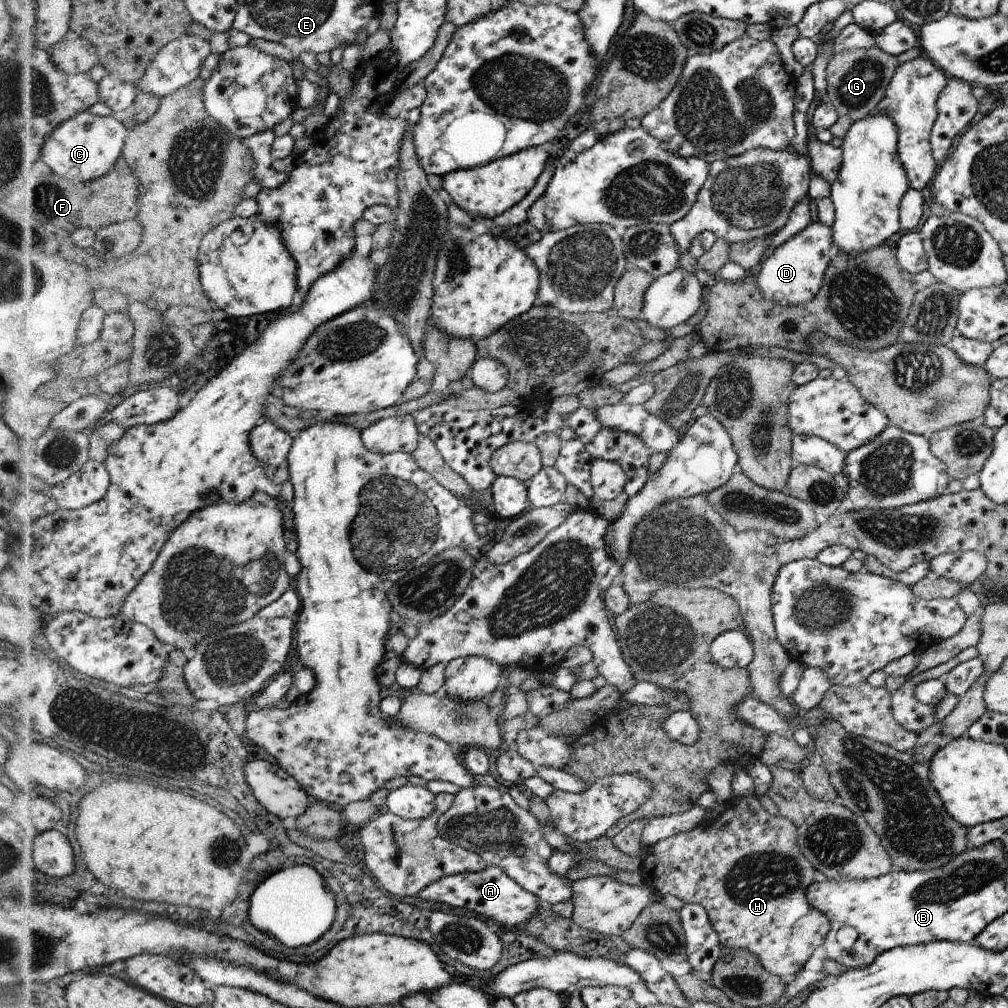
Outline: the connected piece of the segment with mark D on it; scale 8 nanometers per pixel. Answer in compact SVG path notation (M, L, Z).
M813 222L808 228L781 244L757 268L756 284L761 295L766 296L767 300L778 302L784 306L810 302L822 288L822 280L824 280L824 272L826 272L828 264L838 254L838 250L833 245L832 234L831 227Z

